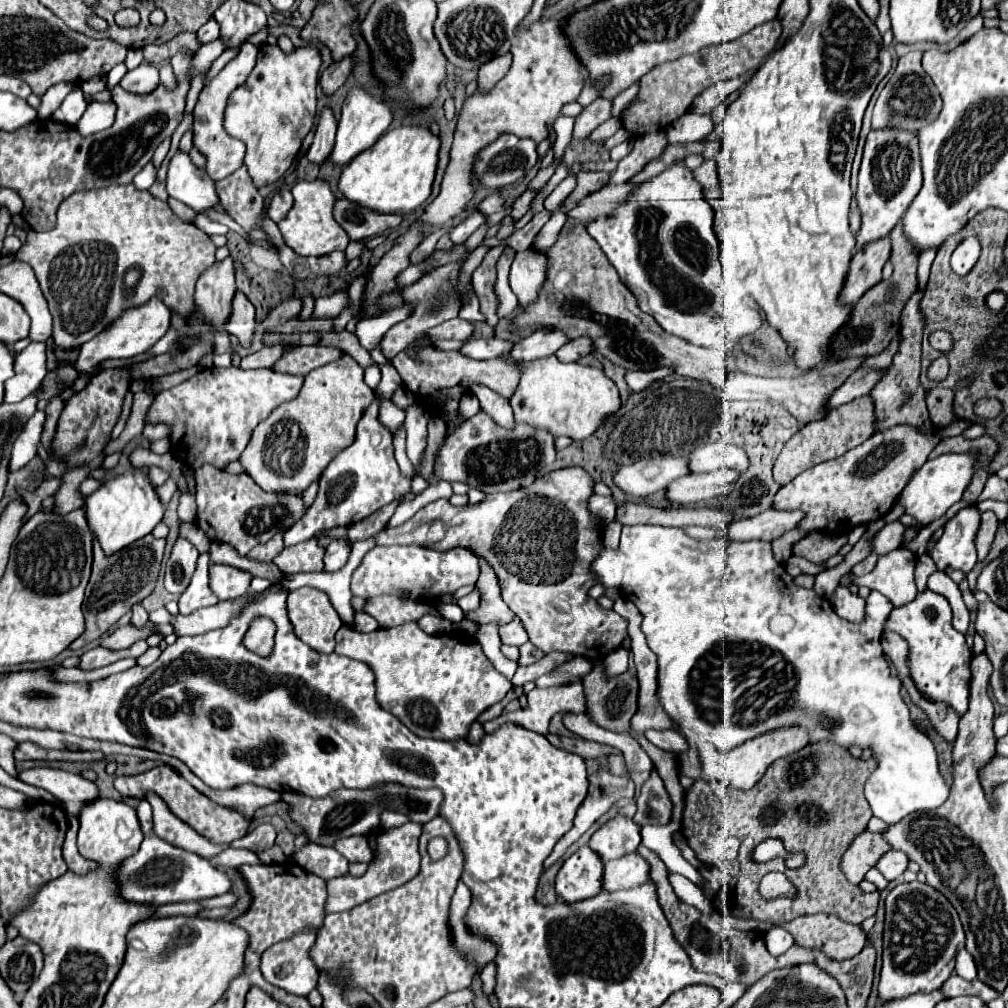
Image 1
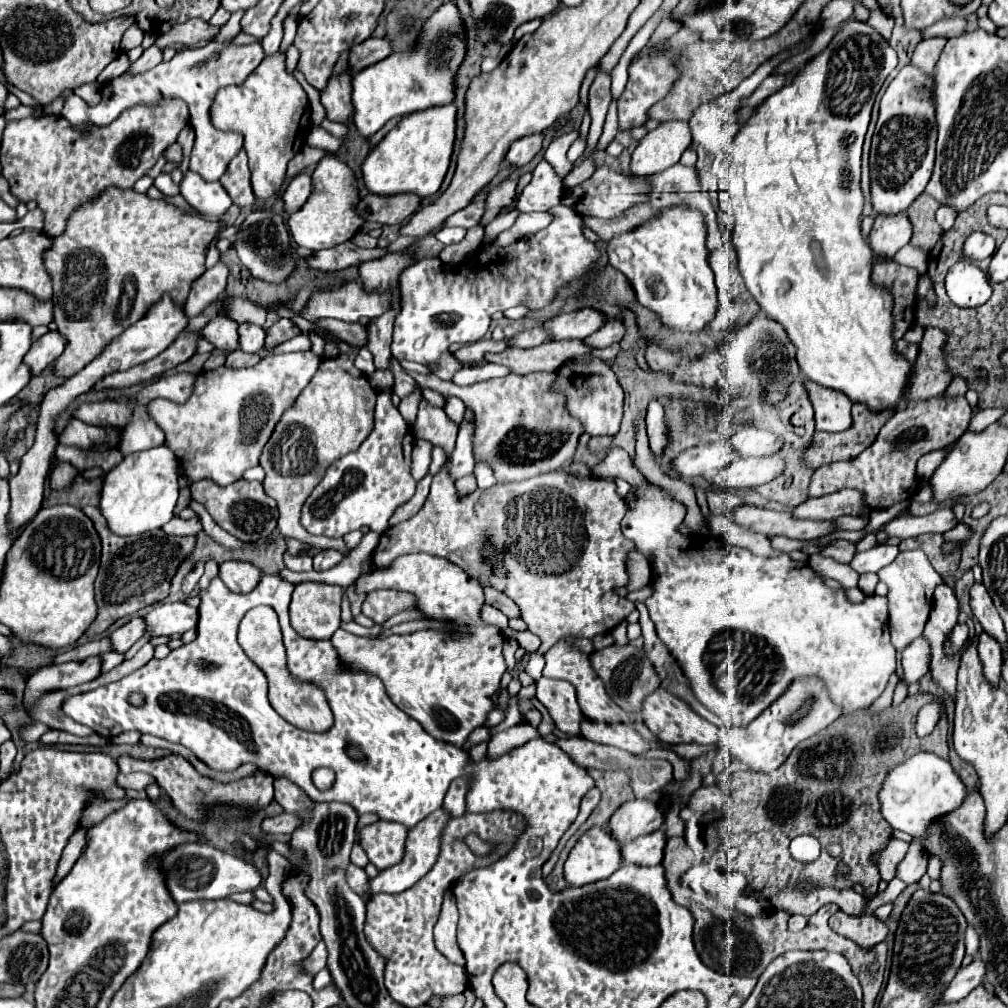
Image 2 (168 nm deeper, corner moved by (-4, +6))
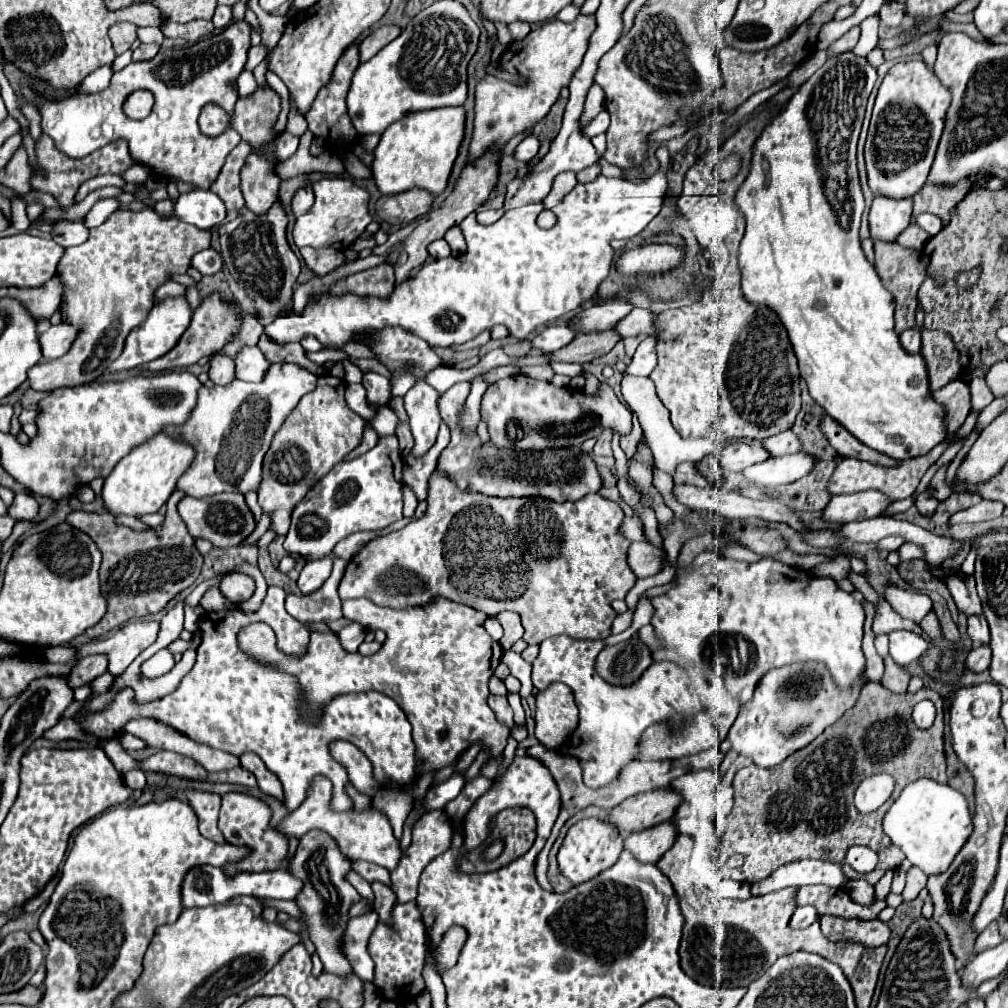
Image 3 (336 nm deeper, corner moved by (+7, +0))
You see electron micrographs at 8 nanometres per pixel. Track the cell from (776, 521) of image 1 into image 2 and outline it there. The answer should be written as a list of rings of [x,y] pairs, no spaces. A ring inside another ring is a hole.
[[[840,490],[820,498],[808,498],[806,502],[794,506],[790,514],[798,520],[836,520],[846,514],[860,516],[866,512],[870,510],[862,506],[862,498],[858,498],[858,490]]]

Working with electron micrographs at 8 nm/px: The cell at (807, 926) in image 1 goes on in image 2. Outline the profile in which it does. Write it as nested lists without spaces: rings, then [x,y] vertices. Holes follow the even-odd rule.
[[[842,910],[830,916],[830,928],[862,948],[876,946],[888,934],[888,928],[876,916],[848,916]]]

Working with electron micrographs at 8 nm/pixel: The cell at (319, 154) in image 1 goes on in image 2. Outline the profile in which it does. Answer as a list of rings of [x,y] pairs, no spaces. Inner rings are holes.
[[[326,152],[326,156],[318,162],[312,174],[310,198],[298,212],[290,214],[288,218],[288,228],[290,228],[294,242],[308,250],[322,250],[322,248],[332,248],[346,240],[352,240],[352,236],[364,224],[362,218],[354,214],[354,202],[358,202],[354,172],[344,162],[340,162],[336,154]]]

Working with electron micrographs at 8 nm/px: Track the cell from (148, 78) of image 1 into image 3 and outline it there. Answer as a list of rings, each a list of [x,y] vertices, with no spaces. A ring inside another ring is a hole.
[[[141,44],[133,52],[133,60],[151,60],[159,52],[159,44]]]

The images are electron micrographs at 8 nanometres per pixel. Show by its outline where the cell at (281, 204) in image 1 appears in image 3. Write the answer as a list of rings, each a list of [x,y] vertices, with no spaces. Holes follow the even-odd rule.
[[[307,186],[307,188],[299,188],[297,194],[293,196],[293,202],[291,202],[291,206],[293,206],[293,214],[295,214],[295,216],[305,214],[305,212],[313,206],[313,202],[315,202],[313,188],[311,188],[311,186]]]

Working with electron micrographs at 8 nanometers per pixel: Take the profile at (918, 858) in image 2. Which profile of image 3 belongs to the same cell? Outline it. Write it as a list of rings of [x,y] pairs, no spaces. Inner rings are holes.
[[[911,868],[907,872],[907,884],[905,884],[905,890],[903,890],[903,898],[905,900],[915,900],[919,896],[919,892],[925,888],[927,884],[927,876],[919,870],[919,868]]]

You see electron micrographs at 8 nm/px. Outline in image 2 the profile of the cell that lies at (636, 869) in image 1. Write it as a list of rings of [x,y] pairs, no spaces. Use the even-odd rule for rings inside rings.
[[[656,830],[648,836],[640,836],[634,842],[622,846],[622,864],[634,866],[656,866],[662,862],[666,836],[662,830]]]

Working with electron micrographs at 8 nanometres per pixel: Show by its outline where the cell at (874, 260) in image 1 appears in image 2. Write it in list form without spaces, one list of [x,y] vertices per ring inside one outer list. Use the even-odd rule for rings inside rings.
[[[906,214],[876,216],[872,232],[868,236],[874,258],[892,258],[902,246],[910,242],[912,226]]]

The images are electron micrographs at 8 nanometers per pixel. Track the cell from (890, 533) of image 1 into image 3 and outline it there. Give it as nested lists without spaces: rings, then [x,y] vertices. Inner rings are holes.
[[[981,500],[979,504],[953,514],[949,524],[957,524],[957,522],[971,522],[973,524],[973,522],[983,522],[983,520],[993,520],[993,518],[999,518],[1003,514],[1003,510],[1005,510],[1005,506],[999,502]]]

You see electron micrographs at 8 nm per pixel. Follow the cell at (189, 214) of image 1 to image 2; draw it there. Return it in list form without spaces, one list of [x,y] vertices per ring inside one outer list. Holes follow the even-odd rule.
[[[160,172],[158,178],[154,180],[154,186],[160,188],[160,192],[164,192],[164,196],[176,196],[178,194],[178,186],[170,180],[170,174]]]

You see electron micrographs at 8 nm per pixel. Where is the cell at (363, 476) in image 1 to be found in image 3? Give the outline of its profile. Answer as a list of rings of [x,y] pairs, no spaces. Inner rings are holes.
[[[397,436],[379,438],[379,444],[351,462],[339,462],[323,476],[307,496],[295,506],[291,528],[283,548],[291,556],[321,560],[331,554],[335,544],[359,530],[381,530],[403,518],[401,450]]]

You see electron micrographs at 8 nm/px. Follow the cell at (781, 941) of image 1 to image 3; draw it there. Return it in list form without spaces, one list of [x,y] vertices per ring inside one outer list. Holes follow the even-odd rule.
[[[799,906],[791,918],[791,928],[807,928],[819,918],[813,906]]]

